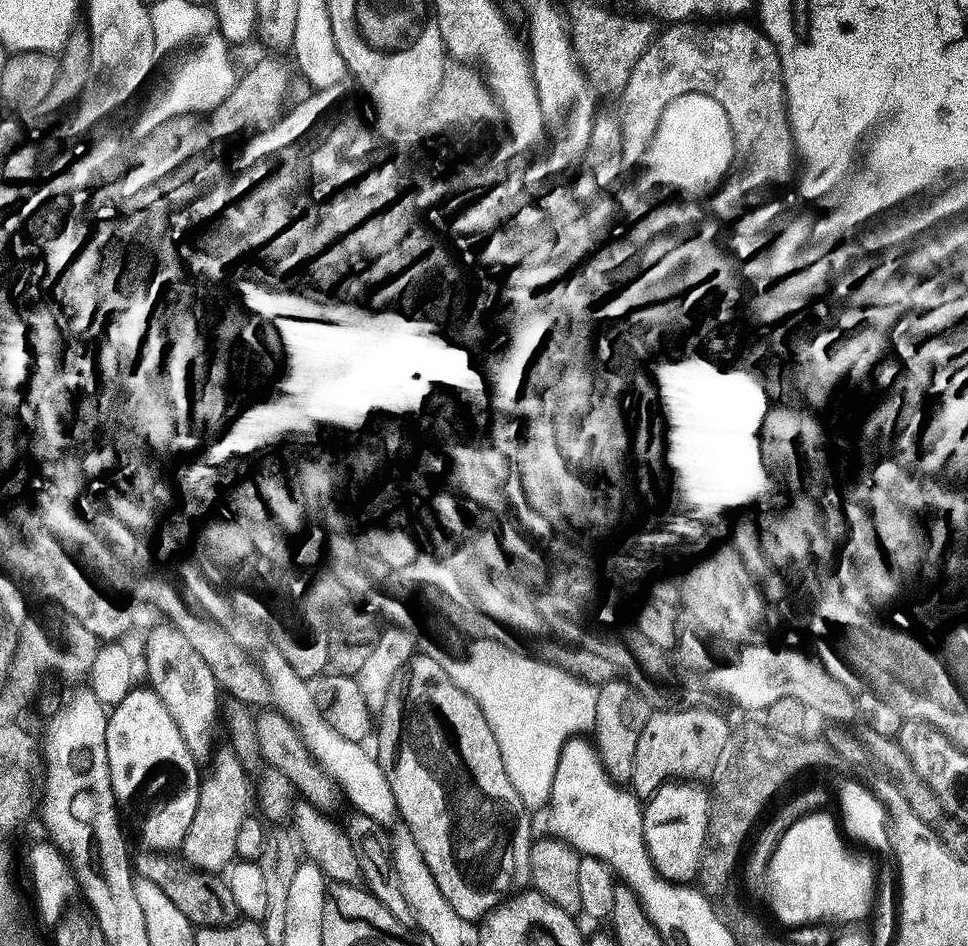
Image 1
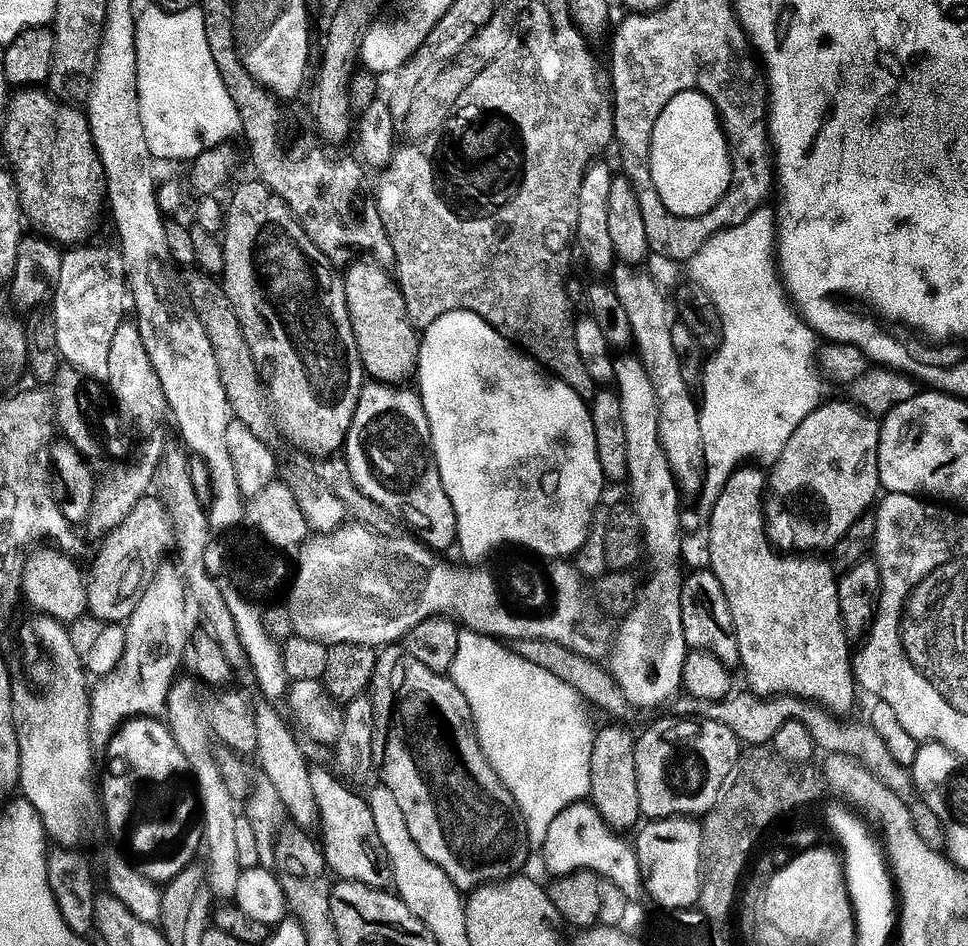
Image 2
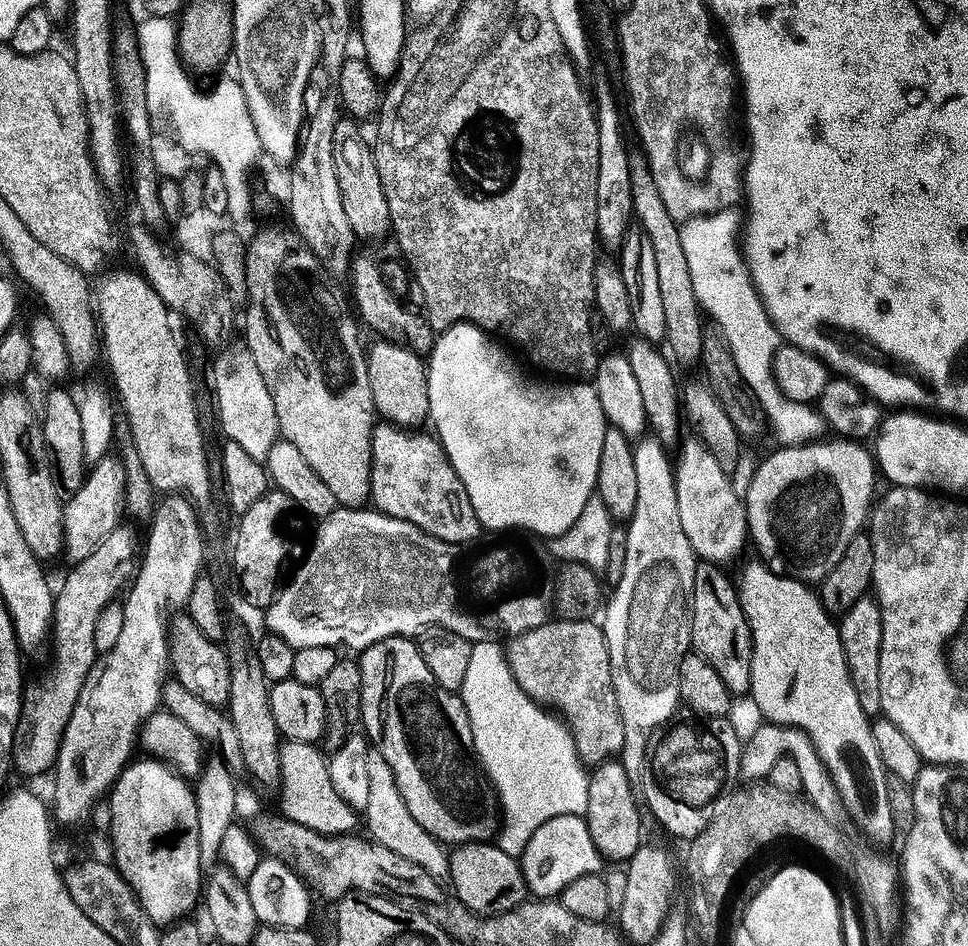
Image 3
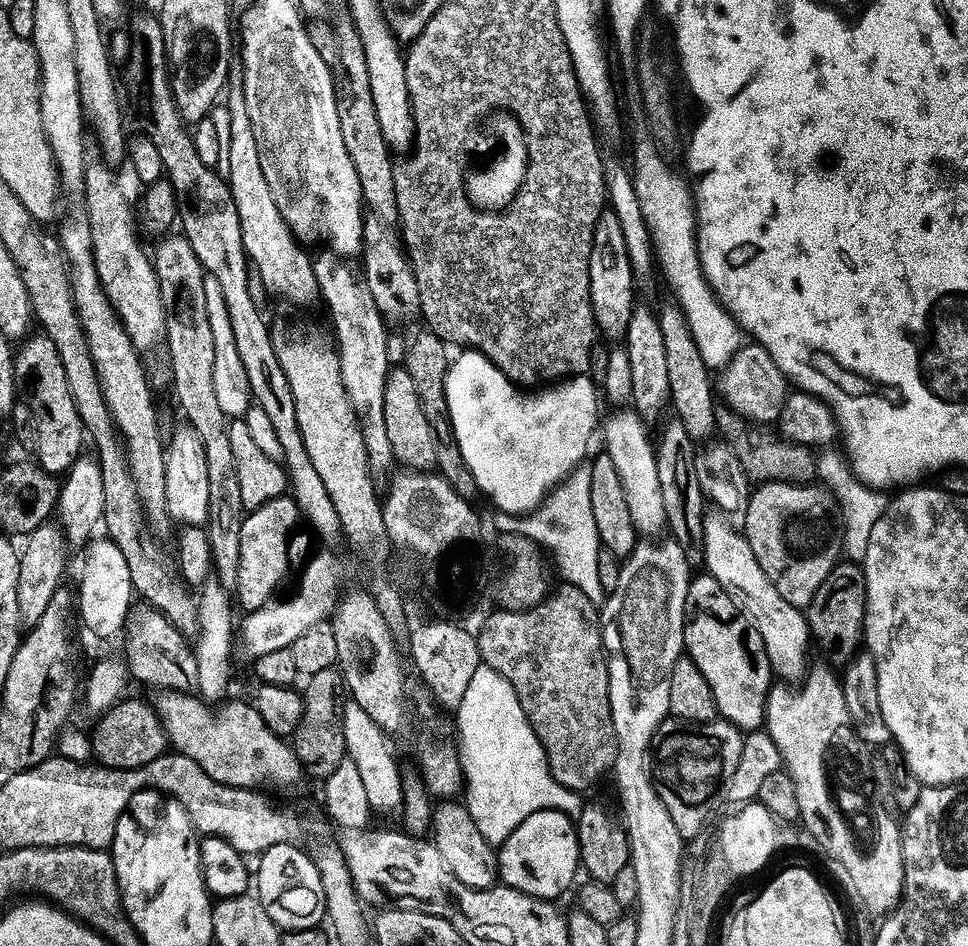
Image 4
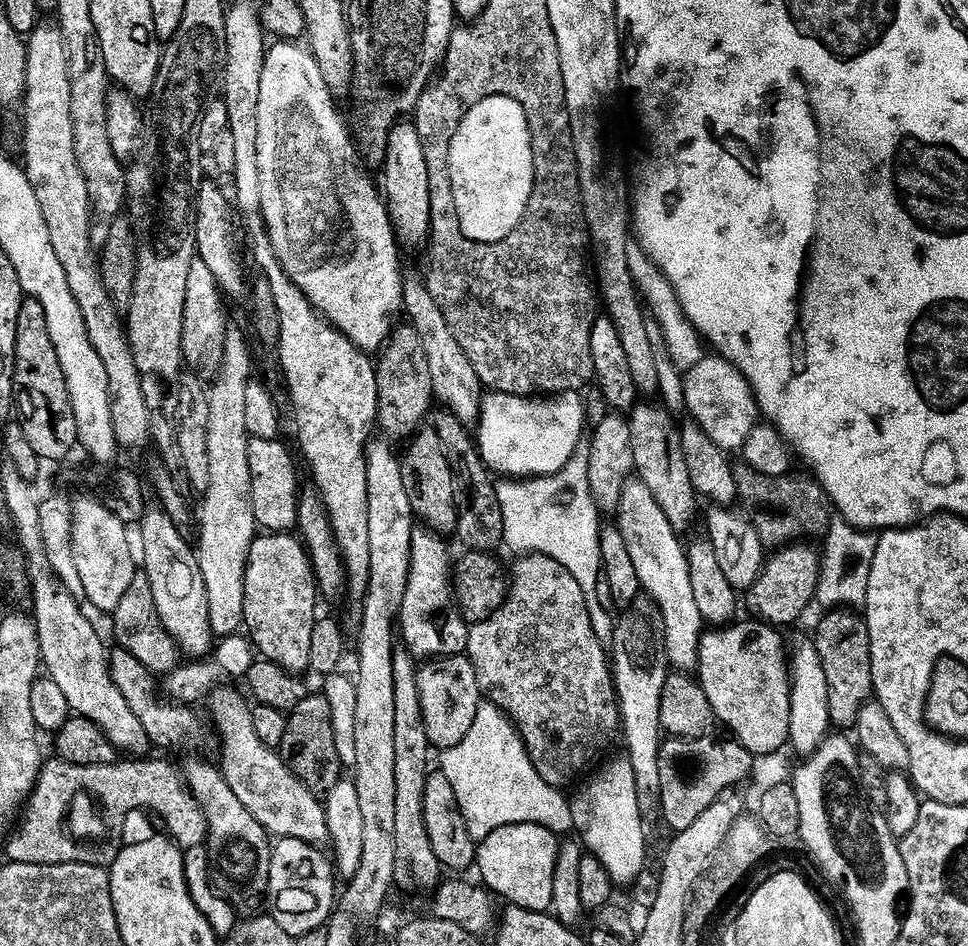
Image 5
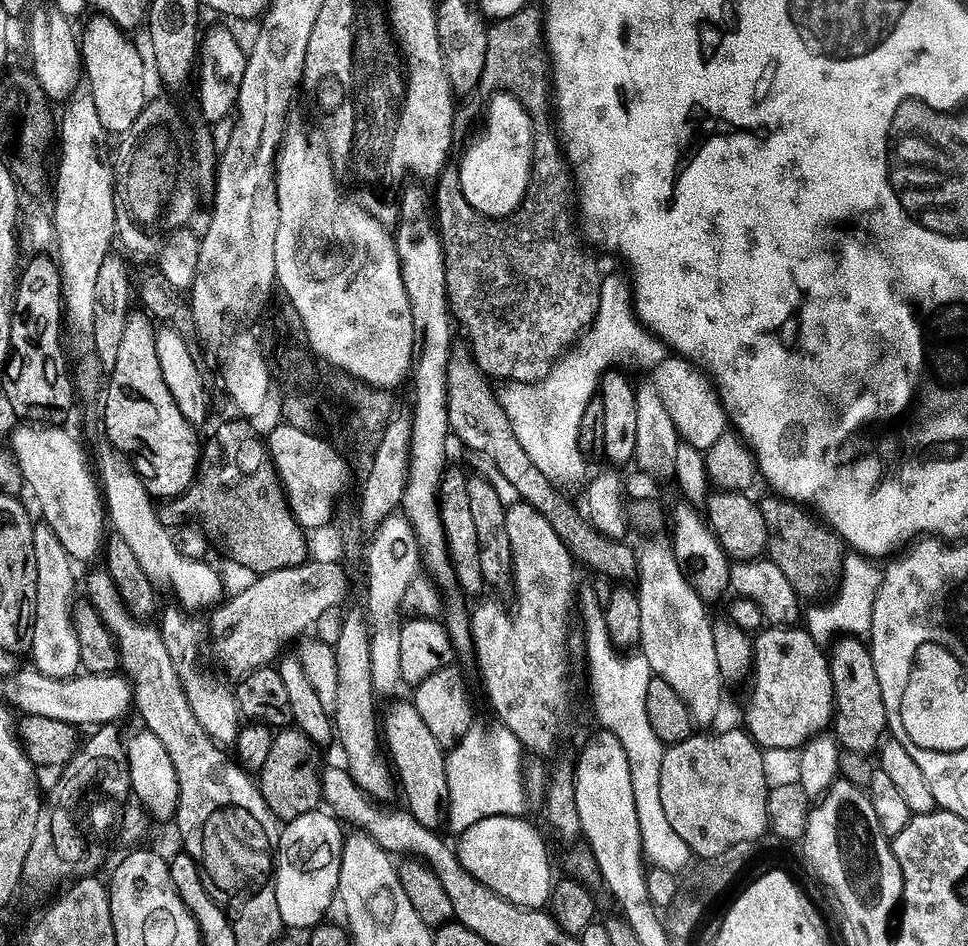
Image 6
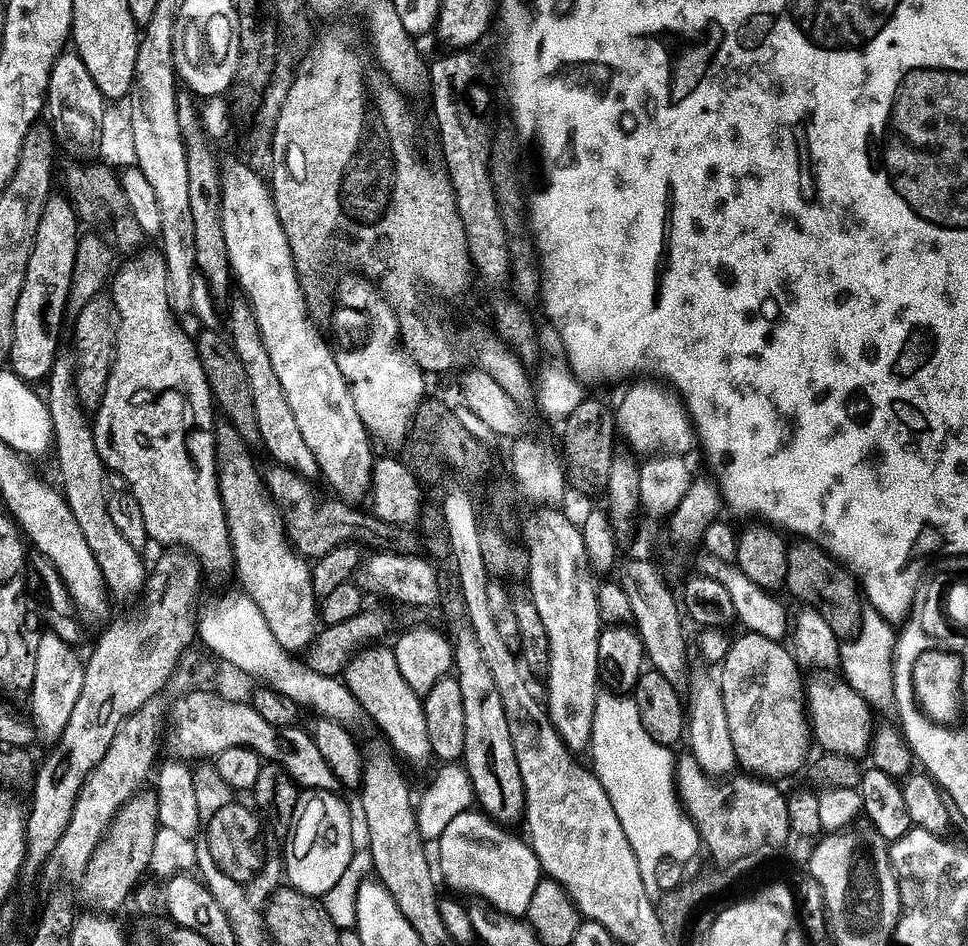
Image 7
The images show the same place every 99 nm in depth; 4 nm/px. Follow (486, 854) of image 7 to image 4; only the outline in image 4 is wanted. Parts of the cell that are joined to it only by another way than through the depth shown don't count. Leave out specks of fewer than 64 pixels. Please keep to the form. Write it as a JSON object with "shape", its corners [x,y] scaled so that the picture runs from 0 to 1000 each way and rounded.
{"shape":[[[583,858],[548,860],[548,865],[543,865],[543,869],[539,869],[539,873],[535,873],[535,877],[531,877],[531,882],[523,891],[515,893],[514,904],[517,906],[517,930],[524,938],[550,947],[553,951],[577,952],[577,947],[594,932],[595,925],[600,925],[601,922],[595,871],[592,864]]]}

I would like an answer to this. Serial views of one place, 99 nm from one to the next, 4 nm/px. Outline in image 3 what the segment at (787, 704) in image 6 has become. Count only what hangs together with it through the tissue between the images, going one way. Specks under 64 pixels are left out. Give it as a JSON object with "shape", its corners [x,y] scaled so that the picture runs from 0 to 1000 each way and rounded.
{"shape":[[[723,594],[719,598],[719,618],[715,625],[715,683],[756,730],[757,737],[777,729],[777,664],[769,652],[761,623],[752,614],[749,601],[742,596]]]}

